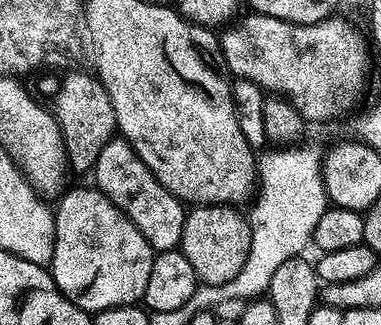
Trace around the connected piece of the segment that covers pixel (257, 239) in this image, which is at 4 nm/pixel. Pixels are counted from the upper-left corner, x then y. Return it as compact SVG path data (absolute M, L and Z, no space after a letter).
M305 145L270 152L270 155L260 156L259 194L252 200L253 212L247 215L251 229L251 253L243 269L239 269L231 281L218 287L202 286L198 290L195 296L198 308L229 303L232 299L252 301L264 296L271 285L271 277L275 277L275 269L279 269L279 265L292 255L301 255L305 246L310 246L315 224L319 217L323 217L327 206L325 184L321 181L322 160L315 152L308 151Z

